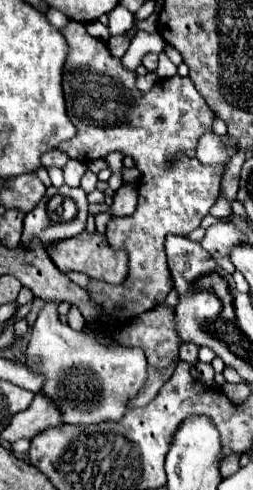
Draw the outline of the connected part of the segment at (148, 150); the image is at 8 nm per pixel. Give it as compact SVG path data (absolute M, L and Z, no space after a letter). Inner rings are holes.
M69 21L61 33L69 43L69 57L63 69L63 91L67 115L77 127L77 135L63 141L57 149L83 163L119 151L135 161L143 183L138 186L135 213L129 217L115 217L107 223L109 245L113 249L125 249L129 257L127 279L121 285L89 279L89 285L85 287L91 301L101 307L101 315L97 321L85 325L83 333L89 333L93 339L101 341L101 345L111 347L117 343L109 337L113 331L161 305L173 289L173 277L165 257L165 237L189 235L195 231L219 197L219 169L201 165L189 157L179 157L179 151L195 149L199 137L211 131L215 113L209 109L201 93L197 93L189 77L175 75L171 79L161 79L151 91L141 93L135 85L135 71L125 69L121 59L113 57L103 41L85 31L85 25Z

